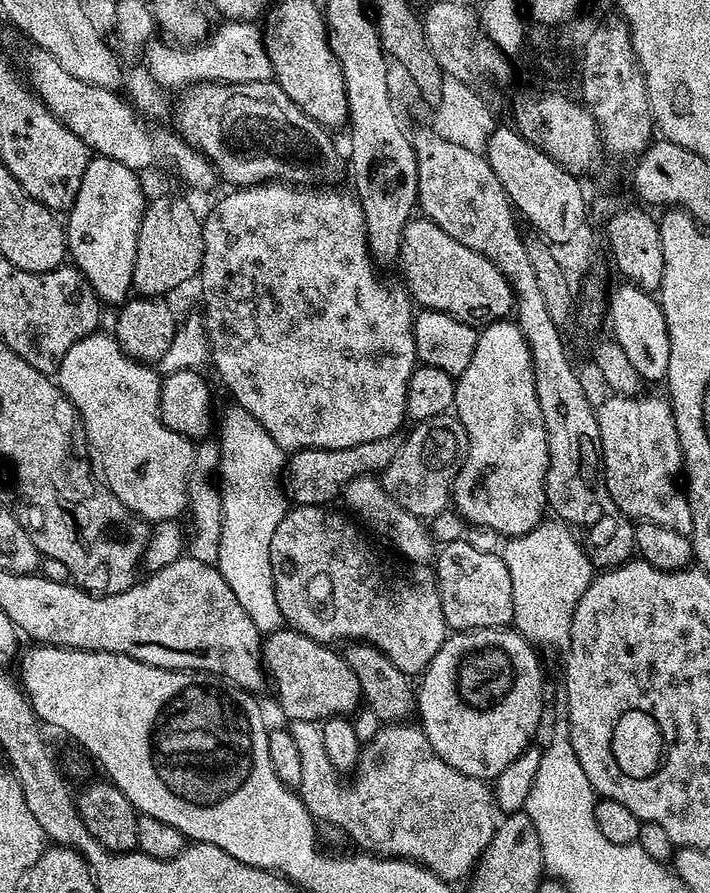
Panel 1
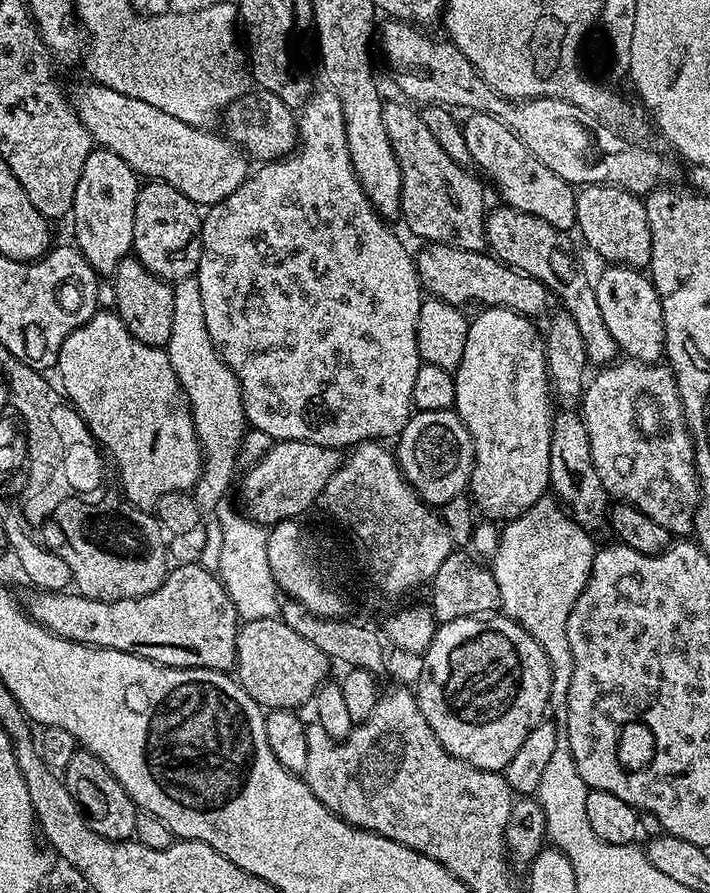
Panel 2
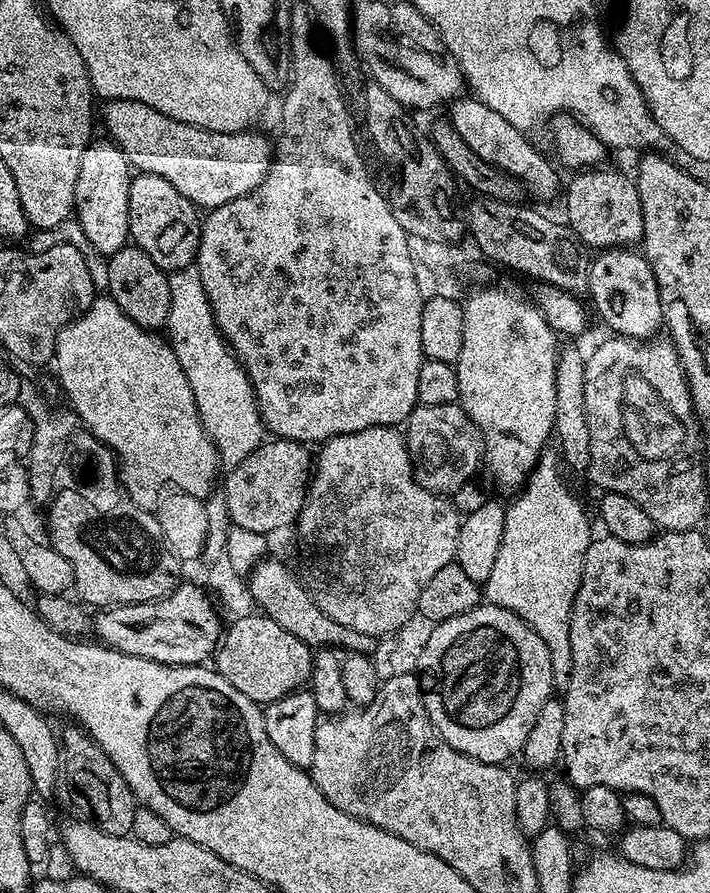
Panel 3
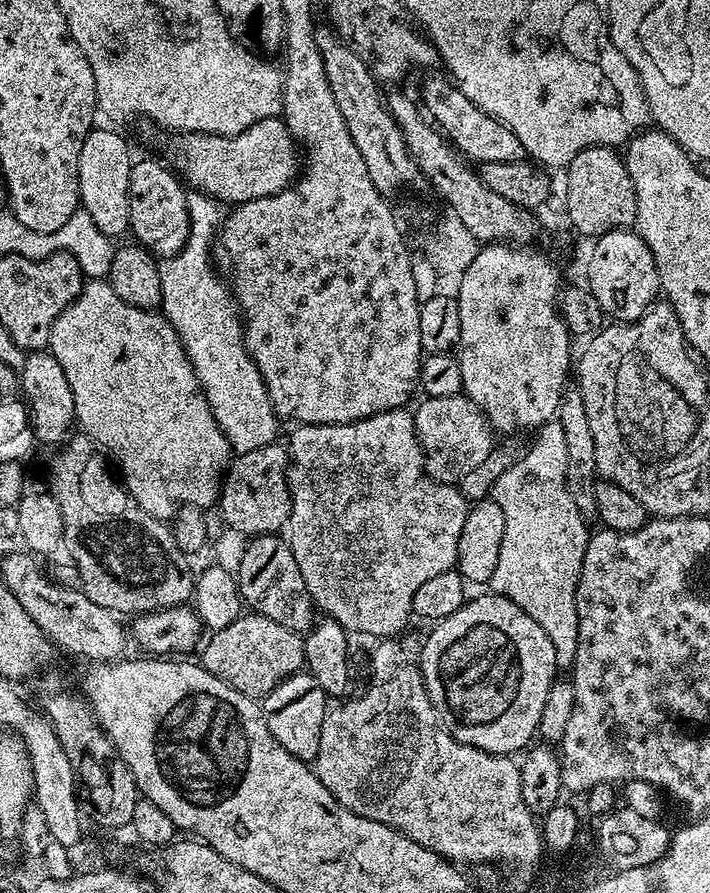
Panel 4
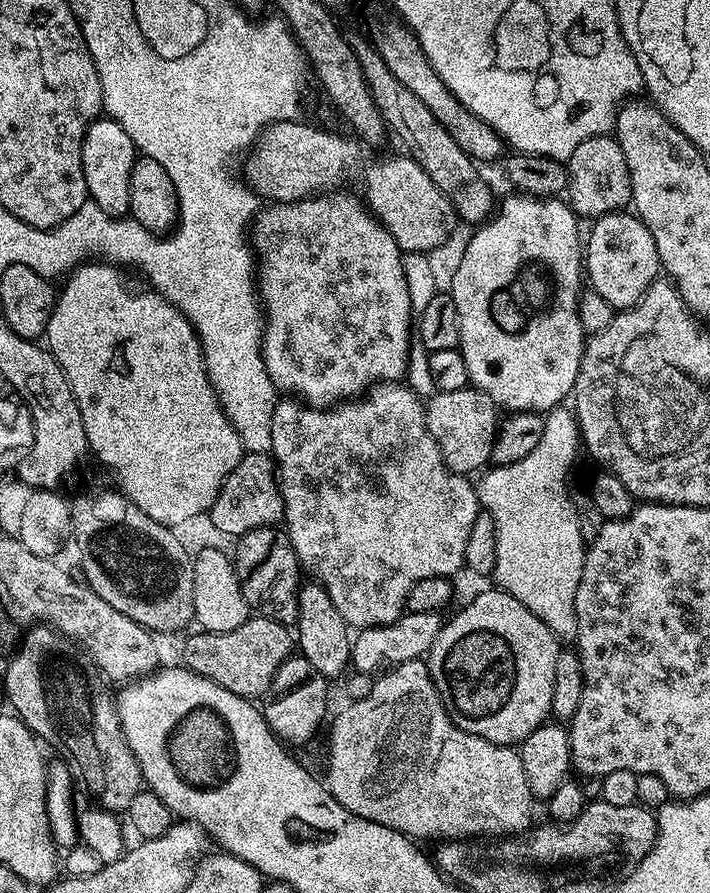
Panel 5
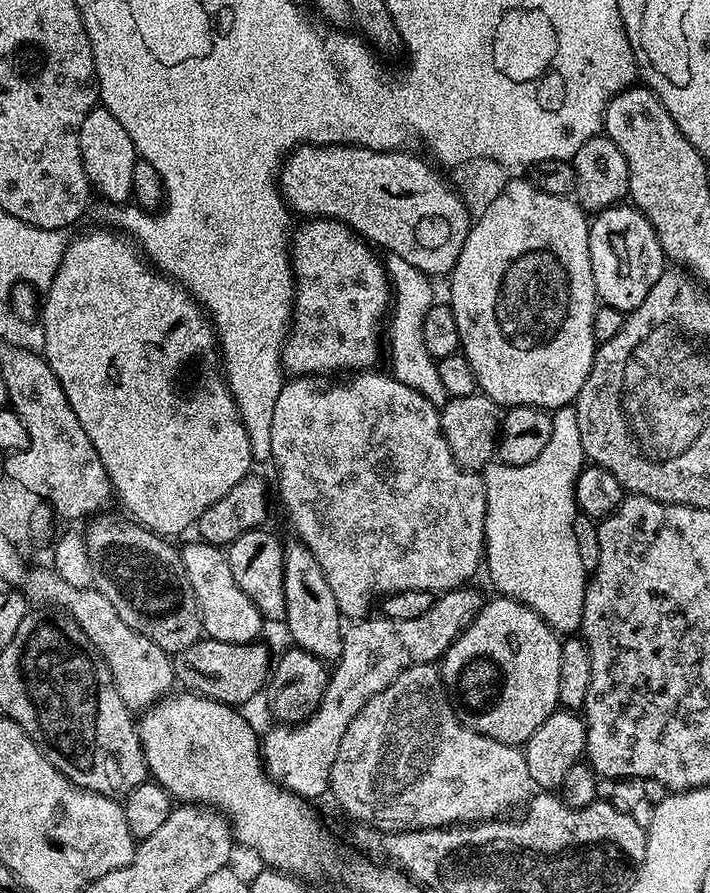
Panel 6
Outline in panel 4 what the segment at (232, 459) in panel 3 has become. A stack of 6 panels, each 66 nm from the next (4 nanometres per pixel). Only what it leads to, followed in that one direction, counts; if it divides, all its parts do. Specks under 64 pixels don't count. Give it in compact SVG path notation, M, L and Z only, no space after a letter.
M195 190L187 193L187 199L189 237L186 238L180 252L163 257L158 264L161 276L159 307L162 309L162 315L174 326L186 350L186 358L190 358L190 366L194 366L194 374L210 406L214 422L218 422L222 434L226 434L233 453L258 450L267 444L277 443L278 417L272 408L266 386L262 382L262 374L258 374L258 366L254 366L244 345L244 321L240 315L240 306L236 303L236 297L232 295L231 287L226 283L225 277L214 267L214 237L222 223L222 211L220 212L222 204L221 201L207 196L205 192Z

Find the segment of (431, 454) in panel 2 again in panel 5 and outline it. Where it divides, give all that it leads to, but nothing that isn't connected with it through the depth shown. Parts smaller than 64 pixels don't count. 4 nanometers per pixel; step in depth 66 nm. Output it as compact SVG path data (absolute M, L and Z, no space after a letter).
M471 386L462 390L436 392L427 401L424 409L426 426L449 472L473 474L472 472L477 471L476 473L479 473L491 461L492 447L498 431L496 415L498 415L496 403L485 392L479 392Z

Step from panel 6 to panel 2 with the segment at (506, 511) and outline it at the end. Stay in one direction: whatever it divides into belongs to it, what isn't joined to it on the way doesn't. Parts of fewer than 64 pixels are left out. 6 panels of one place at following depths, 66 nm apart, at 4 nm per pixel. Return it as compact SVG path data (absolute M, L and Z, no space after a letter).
M546 494L538 503L514 520L503 525L502 535L495 555L491 557L492 577L498 582L500 608L503 615L515 624L520 624L542 646L550 662L549 709L567 709L570 694L570 678L574 675L574 654L570 654L570 638L566 638L566 622L570 622L570 610L578 602L578 594L588 584L592 563L598 551L598 544L591 540L589 529L580 527L571 515L551 495Z

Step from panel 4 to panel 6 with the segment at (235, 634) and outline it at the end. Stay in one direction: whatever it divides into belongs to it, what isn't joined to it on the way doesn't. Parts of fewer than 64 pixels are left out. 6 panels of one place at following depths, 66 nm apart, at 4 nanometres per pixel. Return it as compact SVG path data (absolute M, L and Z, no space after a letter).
M201 638L172 656L172 674L179 683L180 680L184 683L181 685L187 691L195 692L197 696L209 696L223 704L241 706L265 691L273 664L274 656L268 653L264 642L235 644Z

